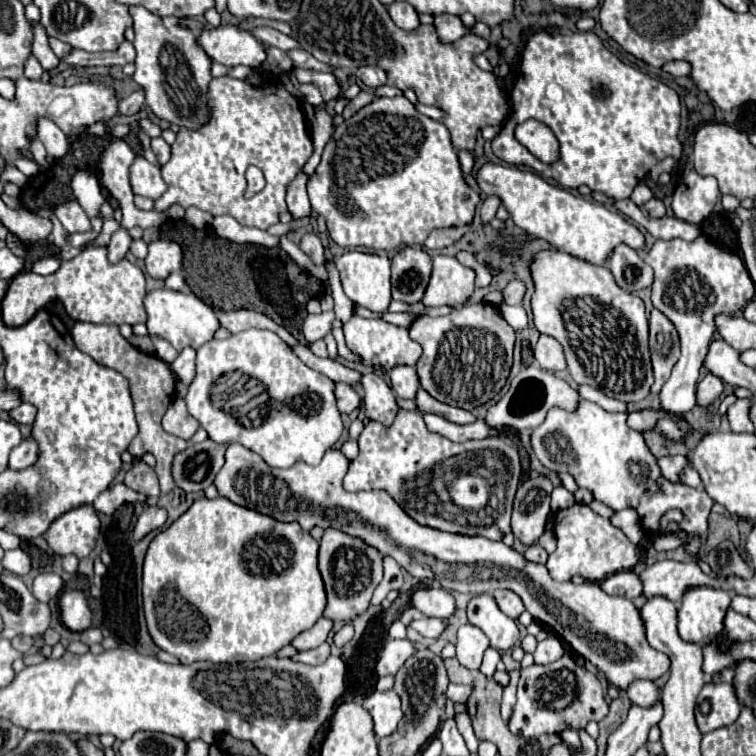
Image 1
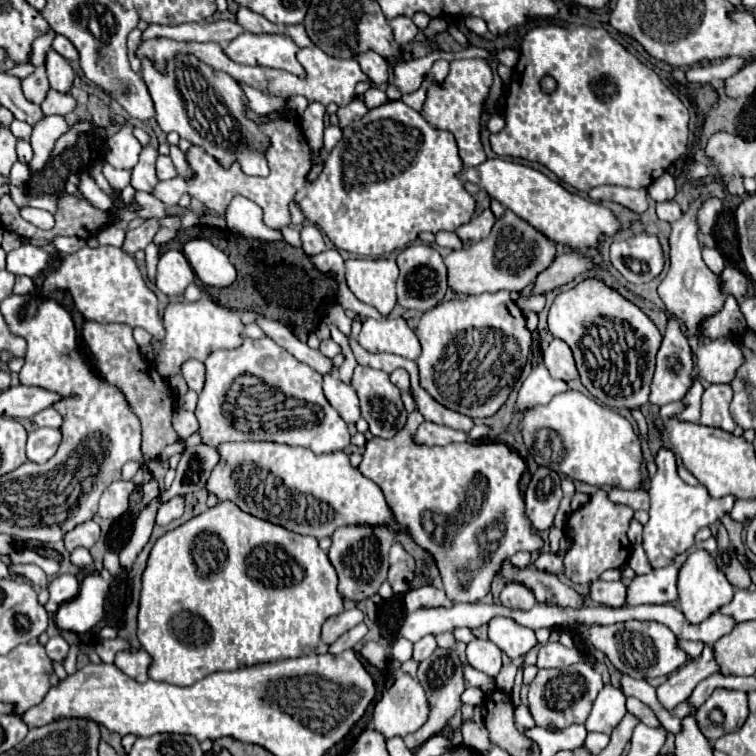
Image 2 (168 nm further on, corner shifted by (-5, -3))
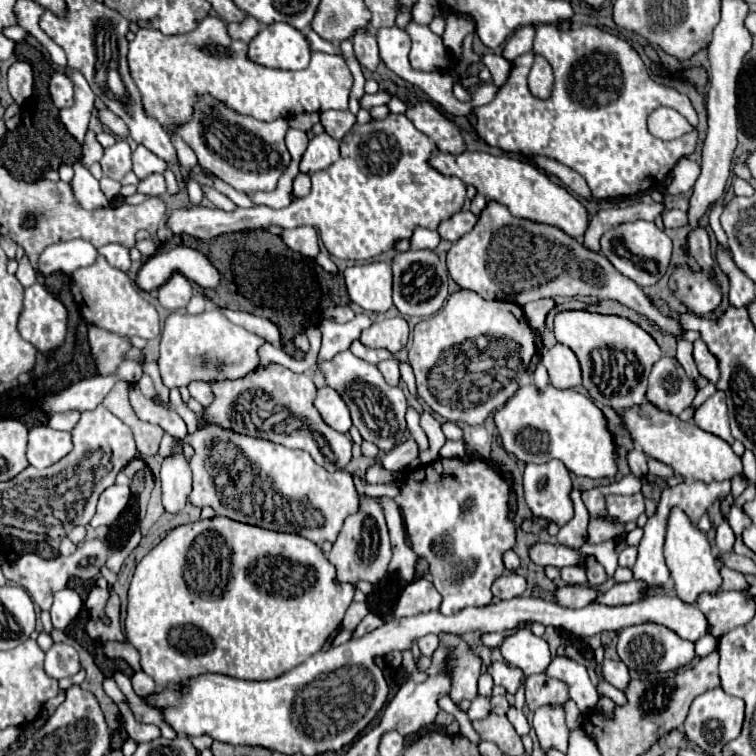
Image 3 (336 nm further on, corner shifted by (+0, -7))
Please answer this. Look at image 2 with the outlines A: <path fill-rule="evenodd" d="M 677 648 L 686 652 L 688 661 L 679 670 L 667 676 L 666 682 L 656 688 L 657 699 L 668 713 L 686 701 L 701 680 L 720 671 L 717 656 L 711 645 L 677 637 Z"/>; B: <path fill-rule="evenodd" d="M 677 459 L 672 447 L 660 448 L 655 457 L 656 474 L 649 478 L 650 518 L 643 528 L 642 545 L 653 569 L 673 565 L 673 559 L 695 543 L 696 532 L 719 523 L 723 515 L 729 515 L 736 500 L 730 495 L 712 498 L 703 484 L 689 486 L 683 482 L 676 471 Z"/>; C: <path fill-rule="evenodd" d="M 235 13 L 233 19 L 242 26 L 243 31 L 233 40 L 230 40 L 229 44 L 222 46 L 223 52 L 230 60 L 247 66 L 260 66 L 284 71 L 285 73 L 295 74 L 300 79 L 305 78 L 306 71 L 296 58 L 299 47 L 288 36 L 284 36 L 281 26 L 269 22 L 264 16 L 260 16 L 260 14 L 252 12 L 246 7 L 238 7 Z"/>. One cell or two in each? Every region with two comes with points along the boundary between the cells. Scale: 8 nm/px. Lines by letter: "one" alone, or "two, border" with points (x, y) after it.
A: two, border (704, 644), (699, 658), (695, 662), (688, 661)
B: one
C: two, border (243, 31), (257, 34), (282, 32)

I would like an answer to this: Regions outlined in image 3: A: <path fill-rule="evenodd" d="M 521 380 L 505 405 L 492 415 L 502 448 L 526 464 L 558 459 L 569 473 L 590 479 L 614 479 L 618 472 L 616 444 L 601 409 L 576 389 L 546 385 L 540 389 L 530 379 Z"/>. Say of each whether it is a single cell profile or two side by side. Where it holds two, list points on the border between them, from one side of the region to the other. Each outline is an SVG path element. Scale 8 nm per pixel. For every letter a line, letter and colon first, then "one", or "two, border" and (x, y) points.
A: one

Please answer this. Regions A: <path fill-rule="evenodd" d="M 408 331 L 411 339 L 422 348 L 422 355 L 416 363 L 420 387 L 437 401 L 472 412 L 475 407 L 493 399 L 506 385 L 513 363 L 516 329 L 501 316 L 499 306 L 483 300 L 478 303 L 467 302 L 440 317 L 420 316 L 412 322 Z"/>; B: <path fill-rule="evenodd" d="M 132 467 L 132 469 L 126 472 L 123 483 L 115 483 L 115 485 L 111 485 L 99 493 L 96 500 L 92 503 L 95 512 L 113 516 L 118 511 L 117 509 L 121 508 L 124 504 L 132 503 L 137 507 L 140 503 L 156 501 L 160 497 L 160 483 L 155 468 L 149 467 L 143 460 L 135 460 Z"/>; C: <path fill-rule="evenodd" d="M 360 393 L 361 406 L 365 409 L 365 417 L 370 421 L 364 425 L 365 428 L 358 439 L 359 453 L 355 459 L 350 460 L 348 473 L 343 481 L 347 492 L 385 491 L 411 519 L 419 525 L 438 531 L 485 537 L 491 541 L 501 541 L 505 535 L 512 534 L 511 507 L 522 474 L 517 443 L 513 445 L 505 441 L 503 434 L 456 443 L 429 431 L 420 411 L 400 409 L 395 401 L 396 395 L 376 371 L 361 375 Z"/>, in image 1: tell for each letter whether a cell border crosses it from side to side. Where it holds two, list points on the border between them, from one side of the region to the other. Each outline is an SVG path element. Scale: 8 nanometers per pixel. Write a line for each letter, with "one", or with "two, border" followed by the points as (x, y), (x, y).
A: one
B: two, border (124, 481), (128, 486), (141, 492), (149, 500)
C: two, border (400, 409), (388, 425), (377, 420), (370, 421)

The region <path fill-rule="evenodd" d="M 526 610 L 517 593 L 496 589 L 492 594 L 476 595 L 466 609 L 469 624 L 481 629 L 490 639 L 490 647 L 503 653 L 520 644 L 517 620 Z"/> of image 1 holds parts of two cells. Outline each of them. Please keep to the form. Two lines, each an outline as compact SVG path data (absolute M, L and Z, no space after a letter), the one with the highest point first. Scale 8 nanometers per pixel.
M496 589L492 593L492 597L495 599L499 609L513 620L517 621L521 613L526 610L523 600L514 591Z
M492 594L476 595L466 609L469 624L481 629L490 639L490 647L503 653L520 644L520 633L516 620L507 617L499 609Z

